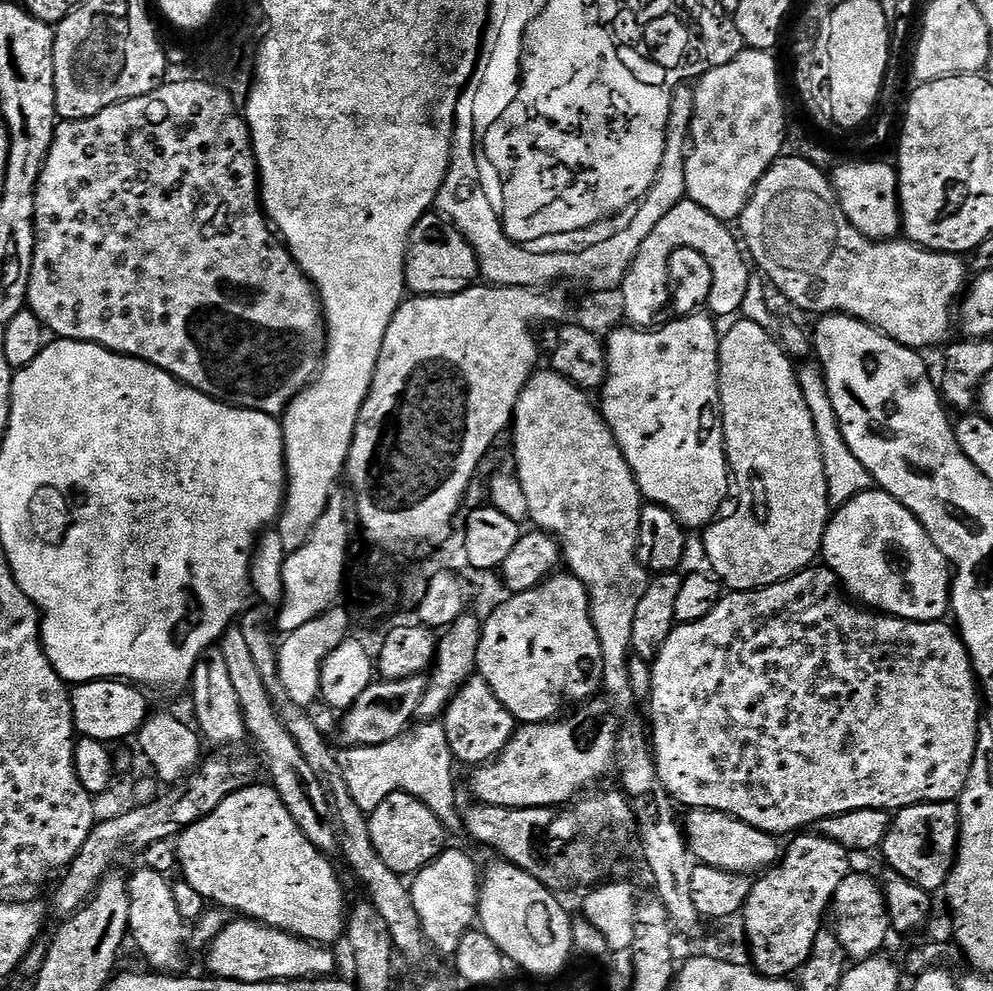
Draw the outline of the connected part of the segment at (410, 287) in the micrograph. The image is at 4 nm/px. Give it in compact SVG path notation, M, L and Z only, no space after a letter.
M439 214L422 217L419 226L412 231L412 241L408 243L407 291L412 296L453 296L473 287L479 276L476 251L468 239Z

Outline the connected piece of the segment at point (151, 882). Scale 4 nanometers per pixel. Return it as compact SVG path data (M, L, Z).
M141 867L139 871L127 877L130 898L128 931L131 943L132 940L136 943L137 950L156 967L153 969L164 974L179 973L183 969L180 967L186 955L186 922L182 914L178 914L178 902L174 902L172 884L169 877L151 872L149 868Z

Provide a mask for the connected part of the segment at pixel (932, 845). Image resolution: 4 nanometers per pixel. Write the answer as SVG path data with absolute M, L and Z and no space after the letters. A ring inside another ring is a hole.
M953 801L915 804L901 808L891 817L882 845L884 860L895 875L914 882L922 890L936 894L943 889L956 863L956 845L960 843L960 810Z

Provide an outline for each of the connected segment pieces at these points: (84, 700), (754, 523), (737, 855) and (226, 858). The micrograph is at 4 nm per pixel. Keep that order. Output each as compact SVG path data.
M91 680L85 684L75 685L71 689L72 721L80 736L91 740L124 740L127 736L135 737L140 729L148 723L148 700L139 687L122 680Z
M743 318L736 322L720 338L720 417L724 420L728 466L744 497L733 516L713 520L703 529L702 536L715 579L733 592L752 592L779 580L789 580L795 572L803 572L817 563L830 509L824 455L793 361L769 329Z
M694 808L687 815L688 817L683 817L682 829L684 839L688 841L688 850L696 857L699 863L706 866L714 866L718 870L726 870L737 874L752 874L748 872L758 872L756 874L760 874L771 869L782 855L781 841L772 833L758 830L738 818L726 815L724 812L710 812L705 808Z
M264 783L265 785L254 784L245 786L235 792L231 792L229 796L223 797L219 801L220 804L217 803L207 816L201 816L195 824L189 824L187 828L179 833L180 840L177 839L175 841L175 846L176 857L180 860L179 871L182 873L182 879L190 886L194 886L194 890L198 890L198 894L204 901L211 902L222 909L228 909L233 914L239 914L241 917L254 920L257 924L264 924L267 928L277 928L286 934L298 937L299 940L309 940L311 944L321 946L335 945L335 940L339 936L341 939L346 932L346 916L344 920L344 884L340 881L340 876L336 873L335 866L328 861L331 859L325 853L320 852L310 843L306 838L306 834L302 834L302 830L298 830L294 818L290 818L290 810L286 810L286 806L280 800L276 789L267 783Z

